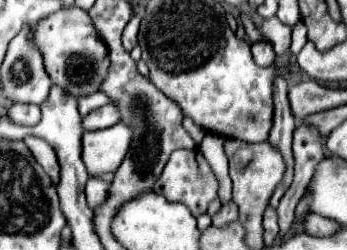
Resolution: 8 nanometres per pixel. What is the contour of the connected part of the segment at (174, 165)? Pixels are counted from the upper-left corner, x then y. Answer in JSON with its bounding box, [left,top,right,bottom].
[153,148,217,216]

